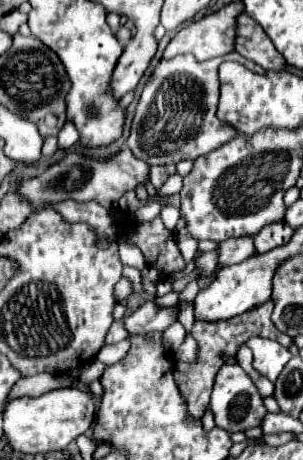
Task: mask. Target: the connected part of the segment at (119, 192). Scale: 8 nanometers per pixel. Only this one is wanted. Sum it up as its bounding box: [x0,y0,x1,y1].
[20,148,150,210]

